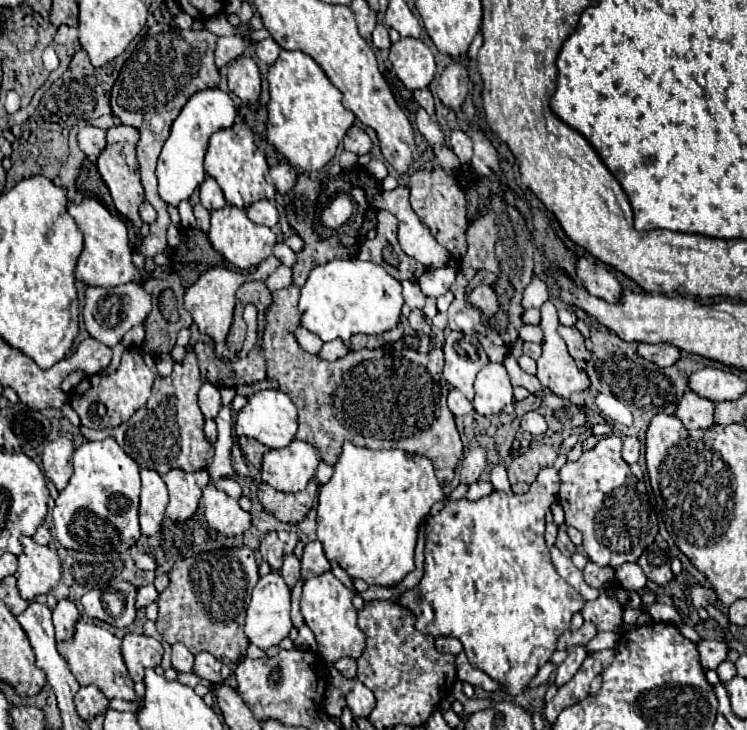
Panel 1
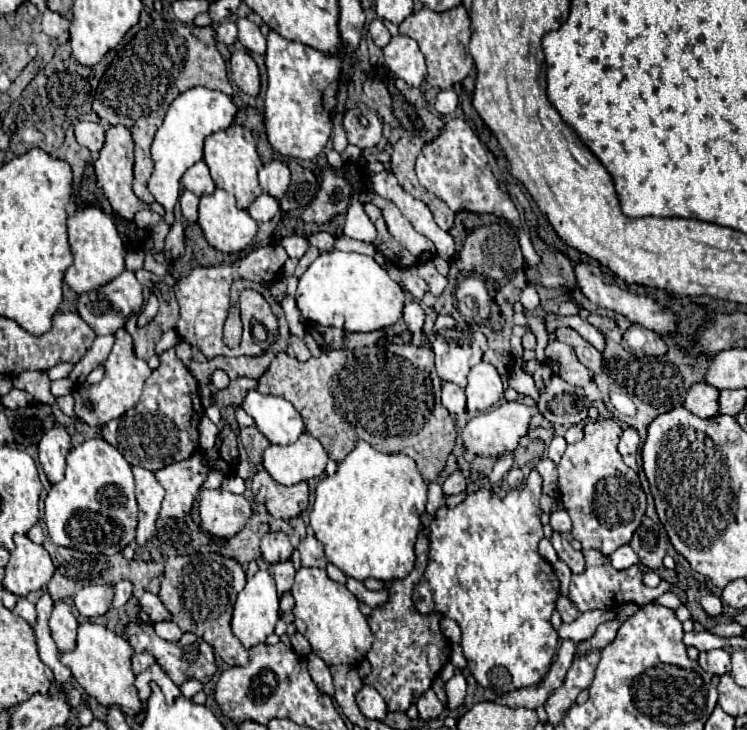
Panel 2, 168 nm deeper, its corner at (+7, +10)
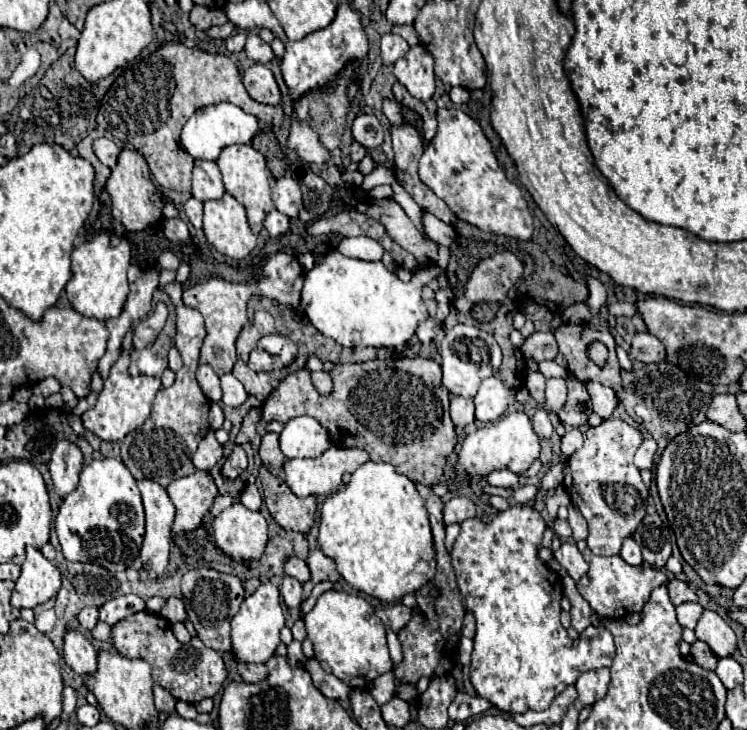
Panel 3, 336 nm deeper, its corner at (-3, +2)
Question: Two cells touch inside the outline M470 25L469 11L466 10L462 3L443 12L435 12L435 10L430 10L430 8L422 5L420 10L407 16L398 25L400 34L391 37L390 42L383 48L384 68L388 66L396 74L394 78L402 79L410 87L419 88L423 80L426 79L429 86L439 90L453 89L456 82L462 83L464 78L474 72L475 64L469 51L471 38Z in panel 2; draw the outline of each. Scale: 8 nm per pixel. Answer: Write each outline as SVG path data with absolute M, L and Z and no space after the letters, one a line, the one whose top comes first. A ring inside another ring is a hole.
M462 3L443 12L435 12L426 6L398 25L400 35L413 38L424 53L427 65L427 84L439 90L453 89L456 82L461 82L474 72L474 60L469 51L471 30L469 11Z
M400 34L391 37L383 48L383 55L384 68L388 66L396 74L394 78L402 79L410 87L421 86L427 75L427 65L424 53L413 38Z

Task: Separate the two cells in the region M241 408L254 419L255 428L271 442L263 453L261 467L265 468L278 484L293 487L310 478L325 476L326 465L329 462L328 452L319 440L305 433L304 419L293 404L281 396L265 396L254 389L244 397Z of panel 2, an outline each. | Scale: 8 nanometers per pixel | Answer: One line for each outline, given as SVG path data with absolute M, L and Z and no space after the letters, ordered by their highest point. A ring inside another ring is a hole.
M254 389L244 397L241 408L254 419L255 428L258 428L271 444L289 445L298 441L298 438L305 433L305 422L302 415L293 404L281 396L265 396Z
M304 433L292 444L271 444L263 453L261 467L278 484L293 487L310 478L325 476L328 462L328 452L320 441Z

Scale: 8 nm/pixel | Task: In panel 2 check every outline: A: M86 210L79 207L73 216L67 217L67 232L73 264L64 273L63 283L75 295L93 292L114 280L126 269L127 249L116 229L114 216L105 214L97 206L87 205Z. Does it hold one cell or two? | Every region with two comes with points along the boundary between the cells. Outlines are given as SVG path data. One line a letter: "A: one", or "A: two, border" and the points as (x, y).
A: one

